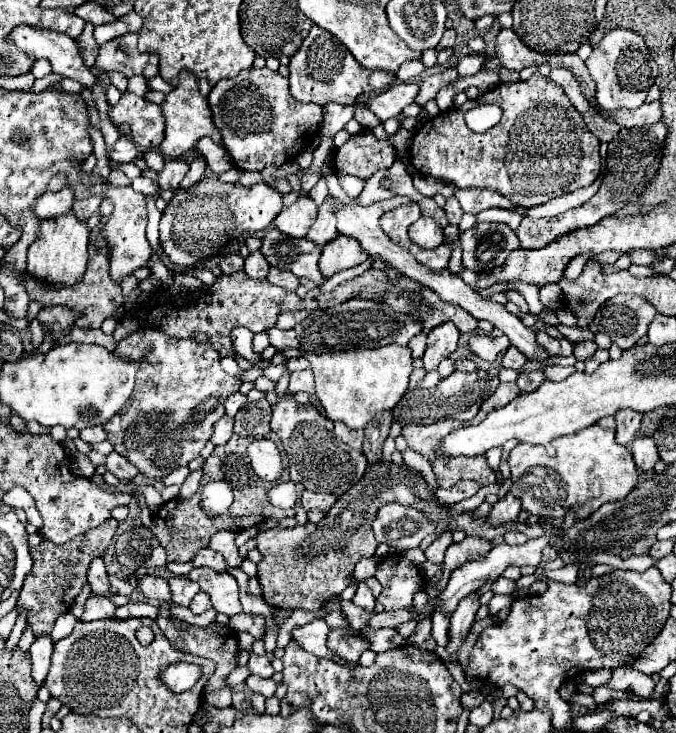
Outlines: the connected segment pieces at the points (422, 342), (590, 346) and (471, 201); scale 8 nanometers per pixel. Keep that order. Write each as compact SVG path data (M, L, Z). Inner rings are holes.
M422 332L422 334L414 336L408 346L412 348L412 356L414 356L414 358L420 358L420 356L424 354L424 350L426 350L426 334Z
M578 342L574 344L574 358L576 360L586 360L596 352L596 342Z
M456 188L454 196L458 198L462 210L470 212L470 214L478 214L478 212L482 212L486 208L494 208L494 206L516 210L516 206L506 196L502 196L500 192L490 190L490 188Z

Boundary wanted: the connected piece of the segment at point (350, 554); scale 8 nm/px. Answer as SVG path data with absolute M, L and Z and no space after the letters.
M392 462L372 464L366 470L366 474L360 478L360 482L352 486L348 492L344 492L320 522L316 524L306 522L304 526L272 528L272 530L260 532L256 540L258 540L258 550L262 554L262 562L258 564L262 598L272 608L318 610L326 600L338 596L346 586L350 586L356 562L362 556L374 556L378 542L372 534L372 520L376 518L378 508L384 506L386 502L400 502L404 506L416 506L424 510L426 518L434 520L436 534L442 534L444 530L450 528L450 530L464 530L468 536L482 536L488 540L494 540L496 536L504 536L506 532L522 532L528 538L540 538L542 534L546 534L546 530L556 528L550 524L530 526L518 520L510 520L494 526L490 524L488 518L474 518L472 512L450 516L450 506L440 504L432 488L428 488L430 498L418 498L414 494L416 476L422 476L422 474L406 466L396 466Z

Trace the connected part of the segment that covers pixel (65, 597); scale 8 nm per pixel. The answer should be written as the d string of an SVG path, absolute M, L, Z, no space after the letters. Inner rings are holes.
M108 518L102 526L88 530L86 534L80 534L78 538L70 540L68 544L54 544L48 540L42 540L36 548L30 550L34 566L30 570L30 574L26 576L26 582L20 590L20 598L18 598L18 612L30 610L28 614L28 626L34 630L36 636L52 632L52 626L56 622L56 618L64 612L70 612L74 598L78 596L80 588L86 584L86 570L90 566L90 562L98 556L102 556L102 552L106 550L106 546L112 542L114 532L116 532L118 522L114 518Z

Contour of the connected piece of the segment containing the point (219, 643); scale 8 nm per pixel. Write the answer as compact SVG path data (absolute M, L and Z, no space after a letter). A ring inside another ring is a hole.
M160 606L160 616L156 620L158 628L162 630L162 634L166 636L166 640L180 652L188 652L188 654L194 654L194 656L202 656L202 658L210 658L216 662L216 672L214 676L208 680L206 684L206 690L204 694L212 692L212 690L218 690L218 688L224 688L226 686L226 676L236 668L236 654L238 654L238 638L236 634L228 628L228 626L220 626L220 624L208 624L204 628L198 628L198 626L190 626L188 630L176 630L172 620L168 618L170 616L170 608L168 606Z

